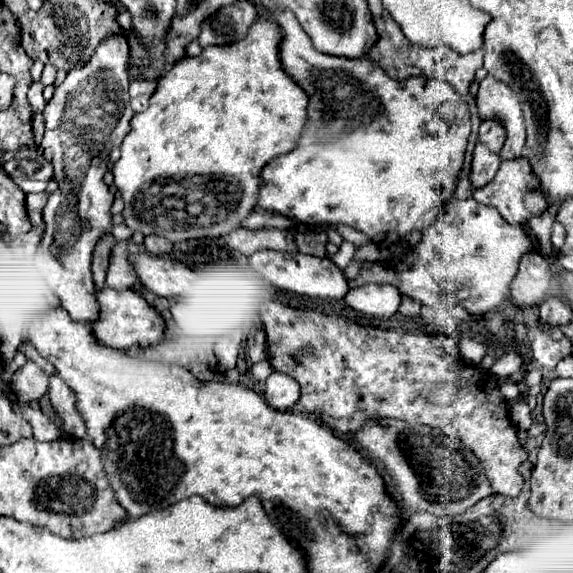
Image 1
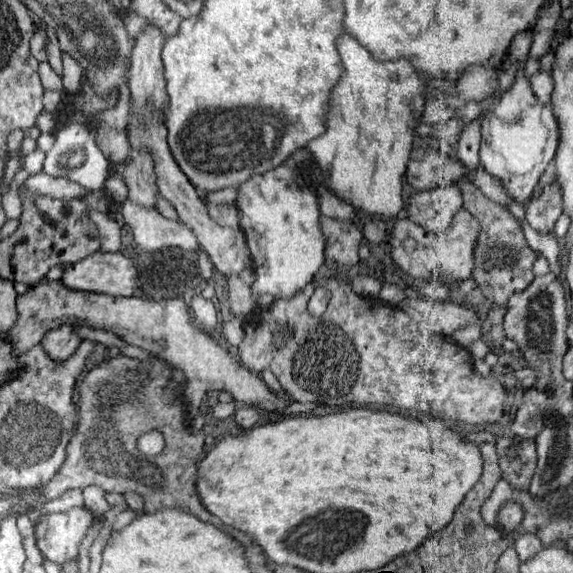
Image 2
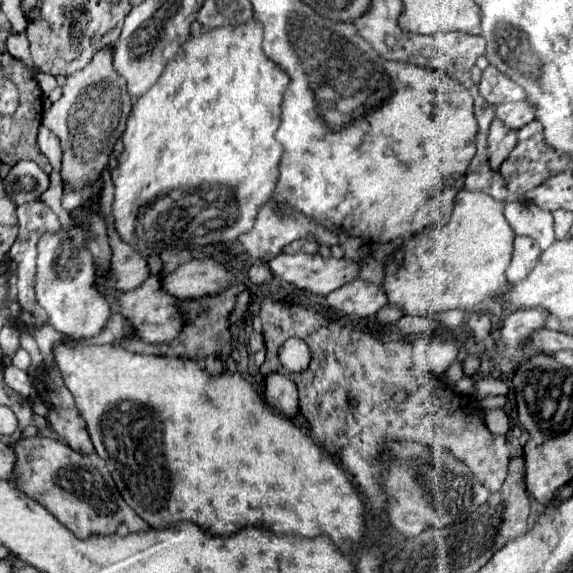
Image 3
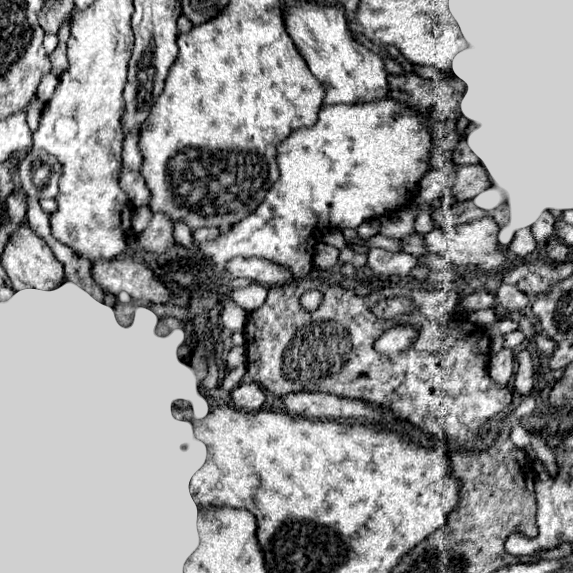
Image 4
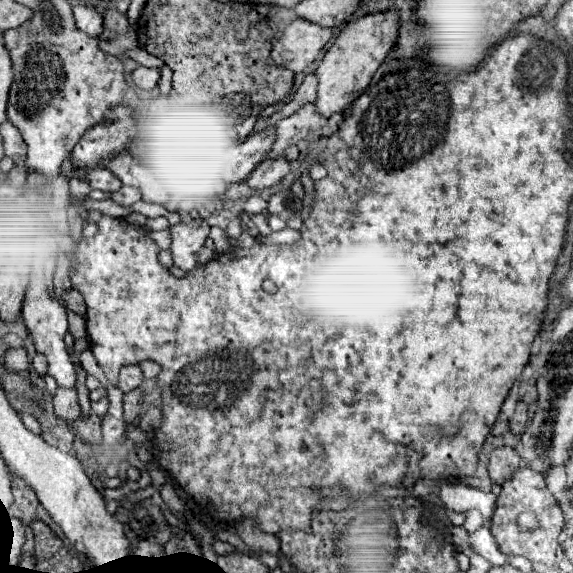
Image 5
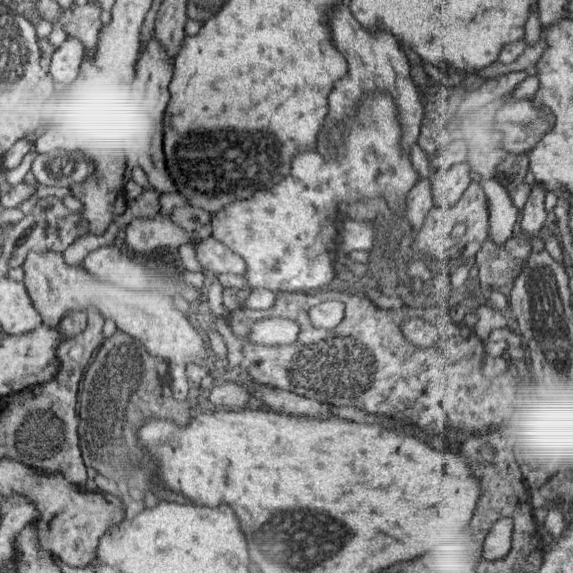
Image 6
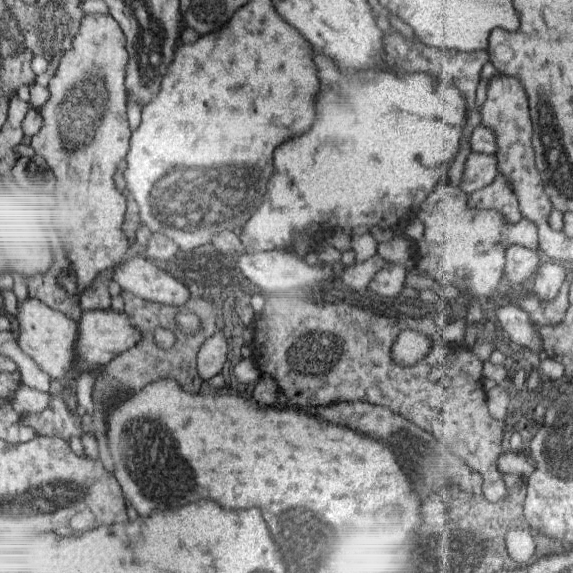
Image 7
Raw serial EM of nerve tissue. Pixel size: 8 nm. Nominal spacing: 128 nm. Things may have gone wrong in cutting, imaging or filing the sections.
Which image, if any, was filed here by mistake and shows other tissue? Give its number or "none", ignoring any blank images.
5

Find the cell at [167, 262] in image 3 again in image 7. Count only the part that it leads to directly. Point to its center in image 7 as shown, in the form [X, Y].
[160, 248]

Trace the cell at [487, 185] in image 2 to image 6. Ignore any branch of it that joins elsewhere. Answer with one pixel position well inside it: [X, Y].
[511, 173]

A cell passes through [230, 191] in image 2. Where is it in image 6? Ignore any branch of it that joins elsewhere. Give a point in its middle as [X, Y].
[169, 202]

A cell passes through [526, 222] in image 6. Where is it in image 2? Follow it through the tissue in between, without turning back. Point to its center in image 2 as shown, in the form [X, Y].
[542, 212]

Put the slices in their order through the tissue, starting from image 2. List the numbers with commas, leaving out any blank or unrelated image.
2, 6, 4, 7, 1, 3

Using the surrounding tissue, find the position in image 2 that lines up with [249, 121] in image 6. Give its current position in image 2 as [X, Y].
[241, 114]

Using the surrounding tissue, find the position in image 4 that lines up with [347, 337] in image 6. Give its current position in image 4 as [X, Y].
[330, 319]

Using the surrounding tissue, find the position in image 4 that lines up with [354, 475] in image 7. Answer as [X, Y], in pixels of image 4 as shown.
[348, 483]

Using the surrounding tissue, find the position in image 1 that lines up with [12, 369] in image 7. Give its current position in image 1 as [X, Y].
[6, 361]

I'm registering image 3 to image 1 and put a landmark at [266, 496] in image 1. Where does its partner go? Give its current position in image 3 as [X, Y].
[266, 523]

